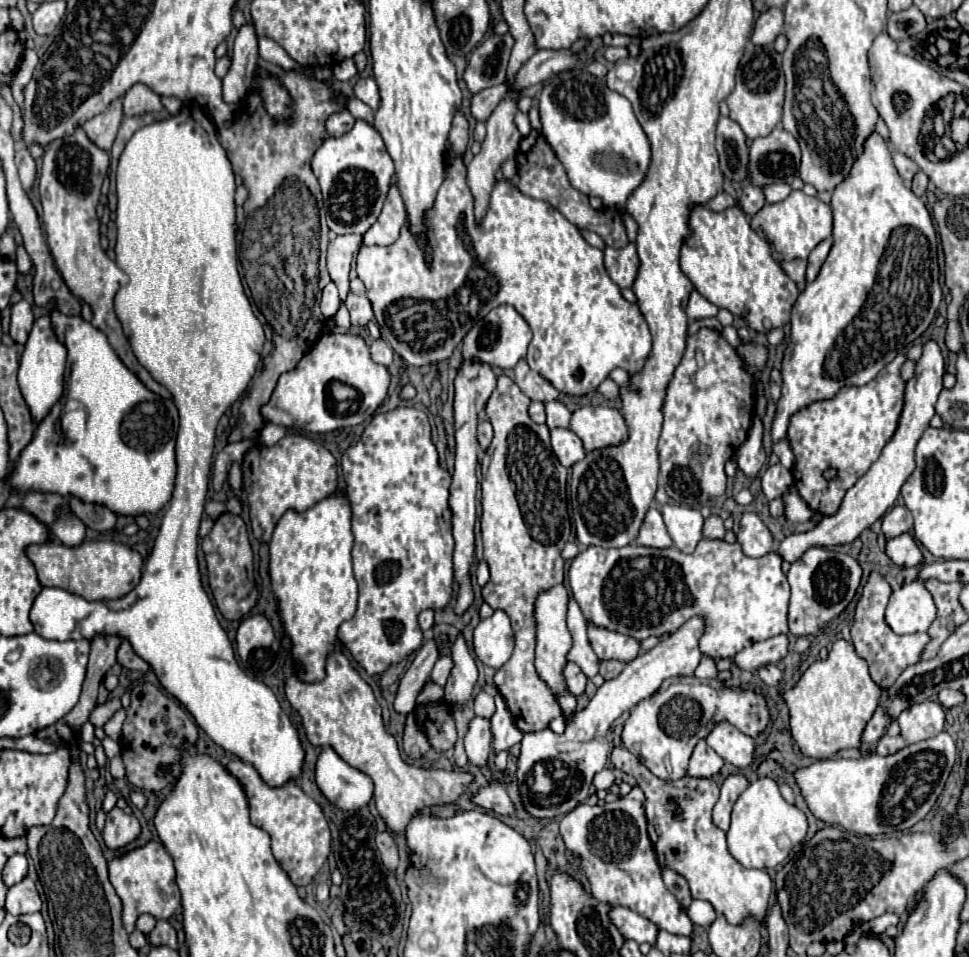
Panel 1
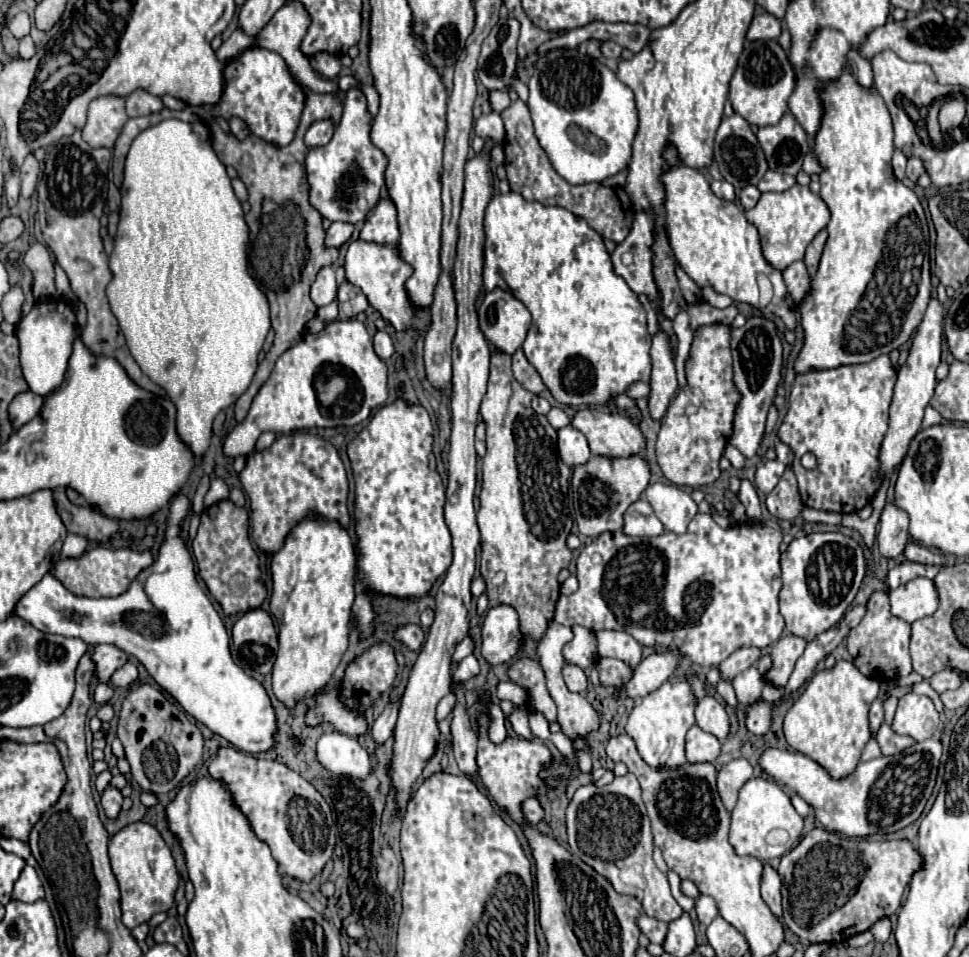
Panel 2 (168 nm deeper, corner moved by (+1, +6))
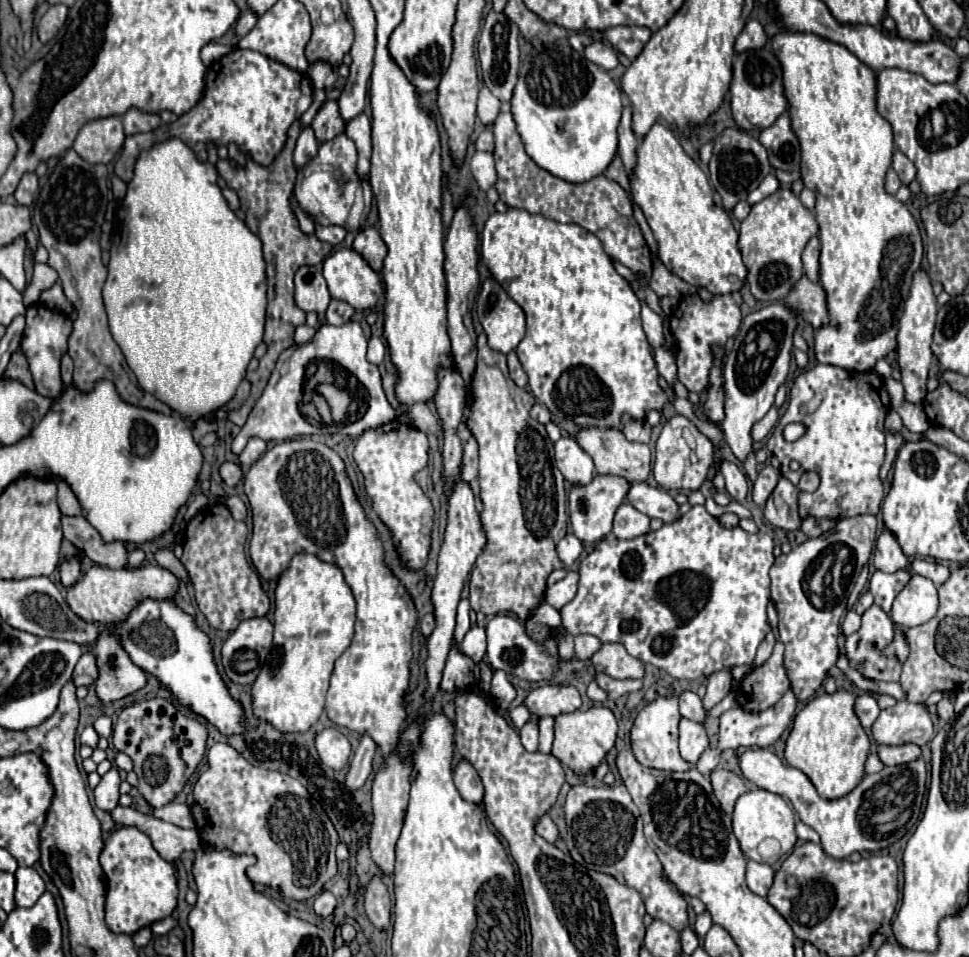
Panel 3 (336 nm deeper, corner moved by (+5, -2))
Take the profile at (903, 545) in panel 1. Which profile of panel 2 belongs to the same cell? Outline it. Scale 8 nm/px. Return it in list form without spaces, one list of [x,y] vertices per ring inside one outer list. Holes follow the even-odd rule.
[[[909,541],[905,545],[905,551],[903,551],[905,559],[909,561],[915,561],[915,563],[925,563],[925,565],[937,565],[937,563],[943,563],[943,557],[941,555],[935,555],[931,549],[915,543],[915,541]]]

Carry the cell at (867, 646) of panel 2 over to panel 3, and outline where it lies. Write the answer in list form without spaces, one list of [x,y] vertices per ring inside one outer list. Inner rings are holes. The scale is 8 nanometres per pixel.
[[[871,605],[861,615],[859,631],[855,631],[845,641],[845,653],[849,657],[849,665],[855,667],[861,675],[865,675],[867,679],[873,679],[873,681],[899,681],[901,665],[897,663],[897,659],[885,659],[881,655],[881,647],[885,647],[893,639],[893,633],[895,633],[895,625],[893,625],[891,617],[885,611],[881,611],[881,607]]]

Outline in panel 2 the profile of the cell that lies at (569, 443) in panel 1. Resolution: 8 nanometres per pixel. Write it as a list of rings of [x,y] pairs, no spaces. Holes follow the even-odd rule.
[[[571,425],[557,431],[557,449],[559,458],[569,467],[577,467],[591,457],[585,435]]]

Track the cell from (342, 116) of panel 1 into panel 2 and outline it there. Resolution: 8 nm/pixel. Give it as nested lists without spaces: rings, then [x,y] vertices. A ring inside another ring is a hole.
[[[325,119],[325,121],[315,121],[309,131],[305,133],[305,143],[307,147],[319,147],[319,145],[325,145],[331,141],[335,133],[335,123],[331,119]]]

